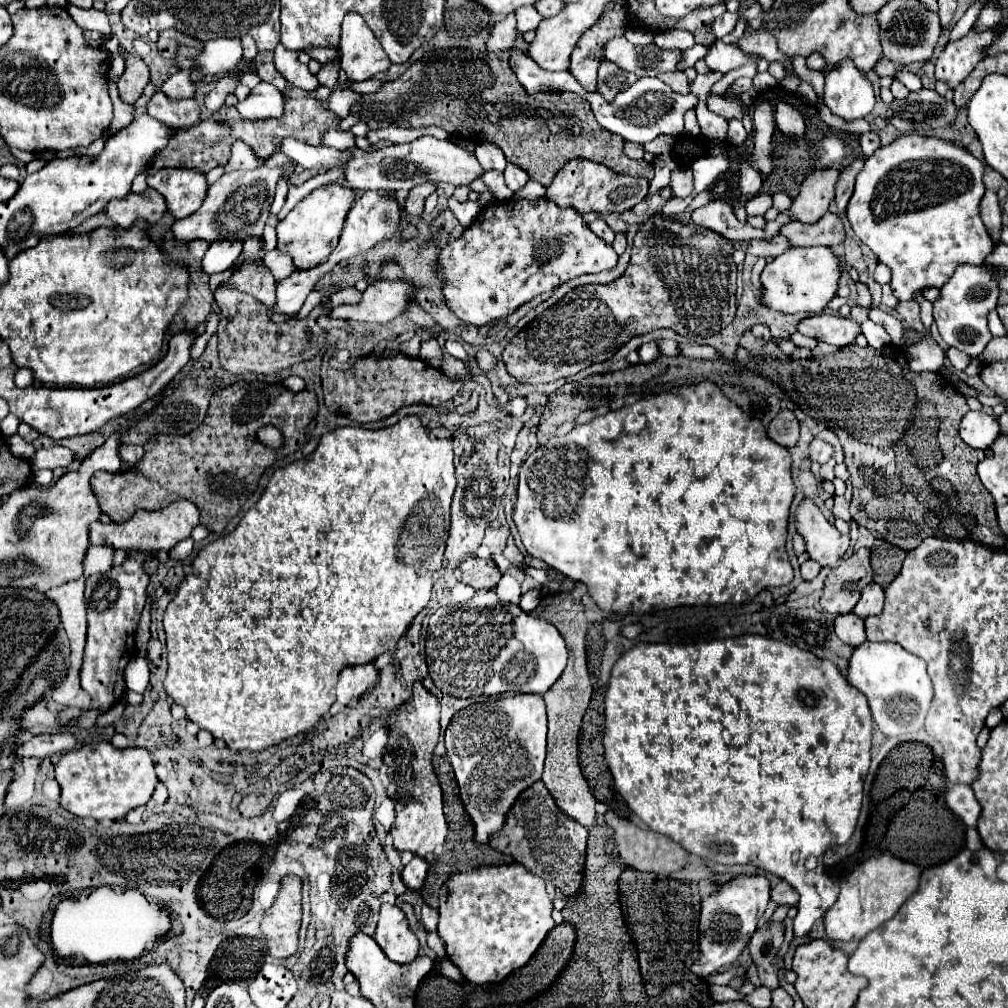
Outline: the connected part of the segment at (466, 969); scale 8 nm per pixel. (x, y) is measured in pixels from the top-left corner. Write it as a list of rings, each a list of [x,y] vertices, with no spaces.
[[[520,862],[500,866],[480,866],[452,874],[440,888],[440,922],[438,936],[446,944],[448,958],[460,968],[462,976],[472,984],[500,982],[512,970],[522,968],[538,950],[546,934],[556,926],[552,920],[552,900],[544,888],[544,880],[526,870]]]

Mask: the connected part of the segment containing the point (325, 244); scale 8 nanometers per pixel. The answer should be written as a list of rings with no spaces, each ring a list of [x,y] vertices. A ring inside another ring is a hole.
[[[338,182],[318,186],[304,200],[300,200],[284,220],[278,222],[278,248],[294,258],[296,268],[314,268],[330,256],[332,248],[338,244],[346,214],[356,200],[356,192],[358,190],[342,186]]]

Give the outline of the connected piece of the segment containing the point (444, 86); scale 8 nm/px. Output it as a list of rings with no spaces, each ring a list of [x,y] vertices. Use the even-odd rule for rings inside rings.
[[[444,48],[424,52],[420,60],[410,64],[410,68],[396,80],[382,84],[378,92],[360,94],[360,100],[350,110],[350,114],[358,114],[360,122],[366,122],[370,130],[386,128],[386,126],[402,126],[402,128],[420,128],[420,126],[440,126],[446,132],[478,142],[490,142],[498,146],[506,160],[520,166],[528,172],[530,180],[540,182],[542,186],[550,184],[554,172],[566,164],[570,158],[590,158],[598,164],[612,168],[618,174],[642,176],[646,180],[654,178],[654,166],[646,160],[632,160],[624,154],[622,136],[614,136],[606,132],[590,112],[590,106],[580,96],[572,92],[550,92],[538,96],[526,96],[522,84],[518,84],[516,76],[508,66],[508,50],[490,52],[490,50],[472,50],[472,48]]]

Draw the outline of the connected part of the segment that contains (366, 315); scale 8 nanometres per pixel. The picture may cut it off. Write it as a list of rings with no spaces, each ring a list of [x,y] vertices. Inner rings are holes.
[[[374,282],[362,292],[362,300],[358,304],[342,304],[330,310],[330,318],[342,320],[358,320],[358,322],[378,322],[386,324],[400,316],[406,308],[406,302],[412,300],[412,286],[406,282]]]

